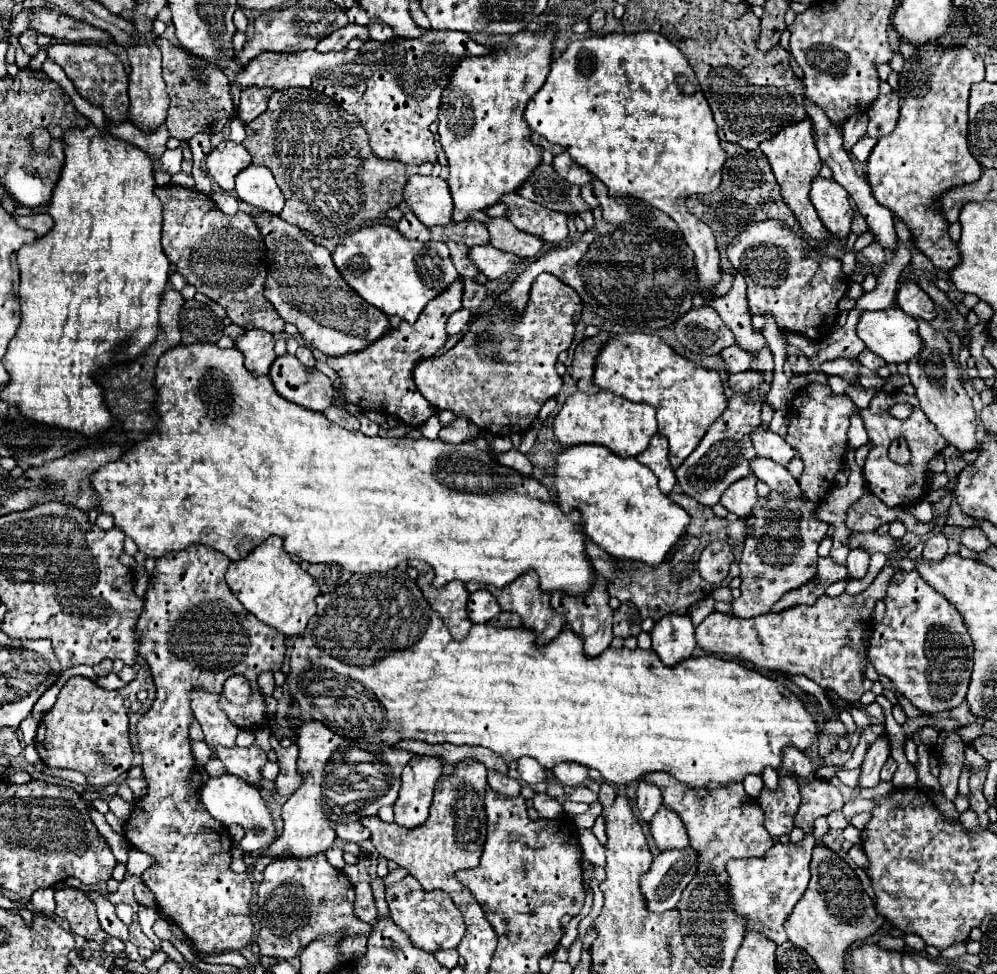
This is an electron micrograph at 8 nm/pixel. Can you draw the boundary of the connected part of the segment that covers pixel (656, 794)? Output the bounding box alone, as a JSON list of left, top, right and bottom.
[637,778,661,822]

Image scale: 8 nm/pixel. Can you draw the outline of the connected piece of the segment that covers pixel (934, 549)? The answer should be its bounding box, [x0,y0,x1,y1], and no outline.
[923,534,947,562]

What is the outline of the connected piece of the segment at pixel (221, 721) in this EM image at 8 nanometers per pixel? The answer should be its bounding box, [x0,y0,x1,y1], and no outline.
[191,688,239,748]

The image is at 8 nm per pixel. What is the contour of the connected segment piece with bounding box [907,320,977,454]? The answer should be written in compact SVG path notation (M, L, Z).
M917 320L917 322L919 322L919 336L923 340L923 346L921 346L921 352L917 356L913 356L913 360L909 360L907 374L911 378L911 384L917 390L915 394L921 402L921 410L935 424L937 432L951 446L955 446L963 454L971 452L971 450L975 450L977 418L975 418L975 410L971 406L971 398L967 396L967 392L963 388L959 368L953 362L951 346L949 346L947 338L943 336L943 332L931 328L929 322L925 322L925 320Z

